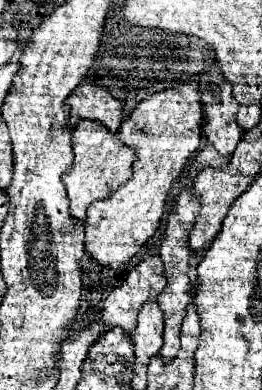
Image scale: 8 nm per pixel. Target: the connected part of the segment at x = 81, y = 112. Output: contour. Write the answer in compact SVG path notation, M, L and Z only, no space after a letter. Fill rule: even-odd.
M80 84L84 90L78 98L72 94L72 118L92 118L104 122L110 132L116 132L122 122L122 110L116 98L112 98L104 88L94 84Z

